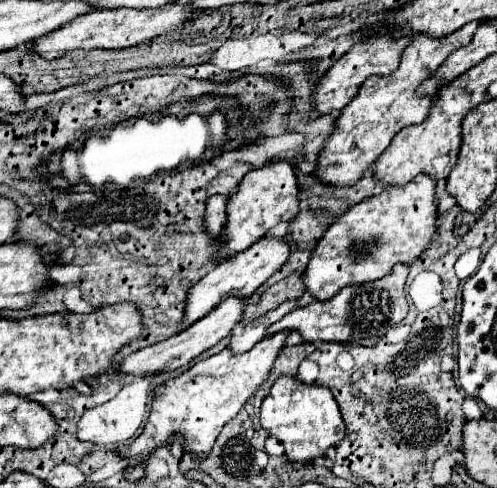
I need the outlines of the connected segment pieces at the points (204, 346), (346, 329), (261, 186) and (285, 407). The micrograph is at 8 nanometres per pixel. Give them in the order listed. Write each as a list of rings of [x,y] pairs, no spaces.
[[[238,296],[224,298],[214,310],[210,310],[204,318],[200,318],[198,322],[194,322],[190,328],[174,334],[168,340],[162,340],[158,344],[146,346],[146,348],[130,354],[122,362],[120,370],[126,372],[126,374],[130,374],[130,376],[140,376],[140,374],[146,374],[146,372],[168,372],[168,370],[176,370],[180,366],[186,366],[192,358],[200,356],[202,352],[206,352],[208,348],[212,348],[214,344],[218,344],[220,340],[224,340],[226,336],[230,336],[234,324],[240,322],[240,318],[244,314],[246,302],[248,302],[248,298],[238,298]]]
[[[398,264],[394,266],[392,274],[388,274],[382,280],[346,286],[330,300],[324,302],[314,300],[304,308],[292,310],[274,326],[270,326],[268,336],[280,330],[290,330],[290,332],[298,330],[306,342],[342,342],[342,344],[348,342],[348,344],[372,346],[374,342],[378,342],[380,336],[384,336],[392,326],[402,322],[408,314],[408,302],[404,292],[408,270],[410,270],[408,264]]]
[[[278,160],[268,162],[262,168],[250,170],[234,196],[228,200],[228,220],[226,220],[226,254],[236,254],[252,246],[256,240],[266,236],[276,224],[292,220],[300,212],[300,188],[296,182],[294,166],[290,162]]]
[[[280,378],[270,394],[262,402],[260,412],[262,428],[284,444],[284,454],[294,464],[308,464],[326,450],[338,444],[346,434],[346,424],[340,416],[340,408],[328,388],[316,384],[302,384],[296,378]]]

